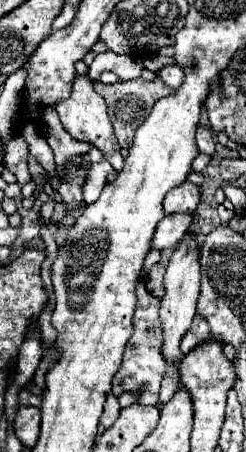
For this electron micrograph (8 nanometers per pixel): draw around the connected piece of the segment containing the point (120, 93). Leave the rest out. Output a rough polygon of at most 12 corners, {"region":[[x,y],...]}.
{"region":[[160,78],[102,84],[120,148],[136,128],[156,100],[174,94]]}

